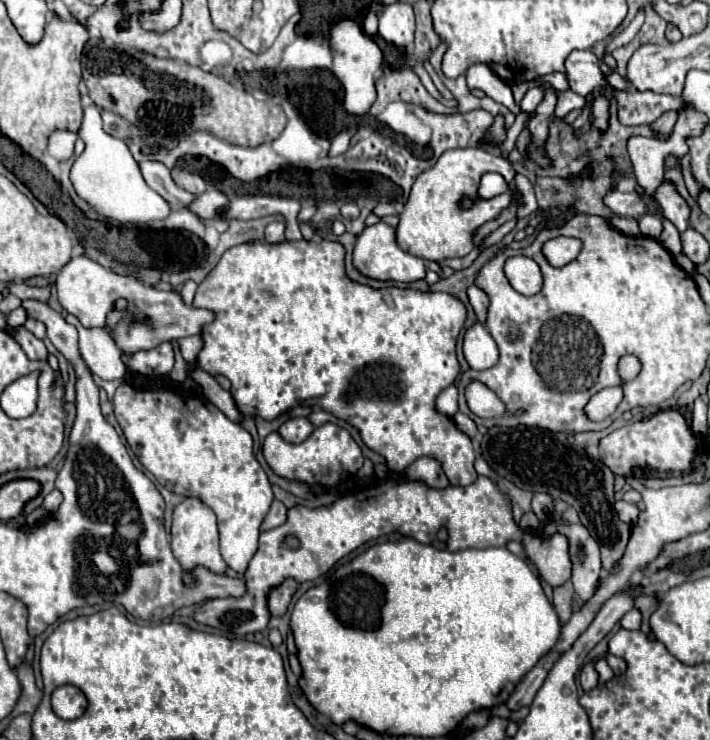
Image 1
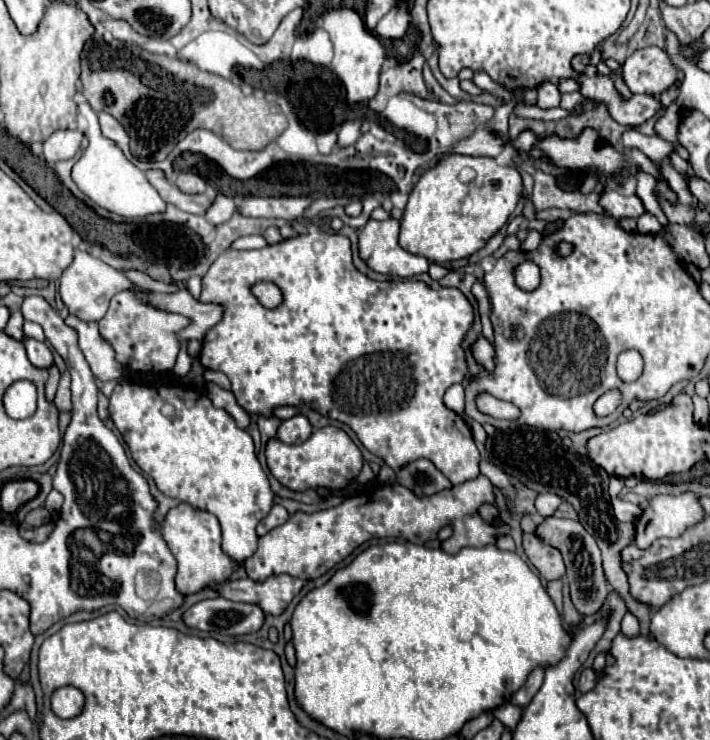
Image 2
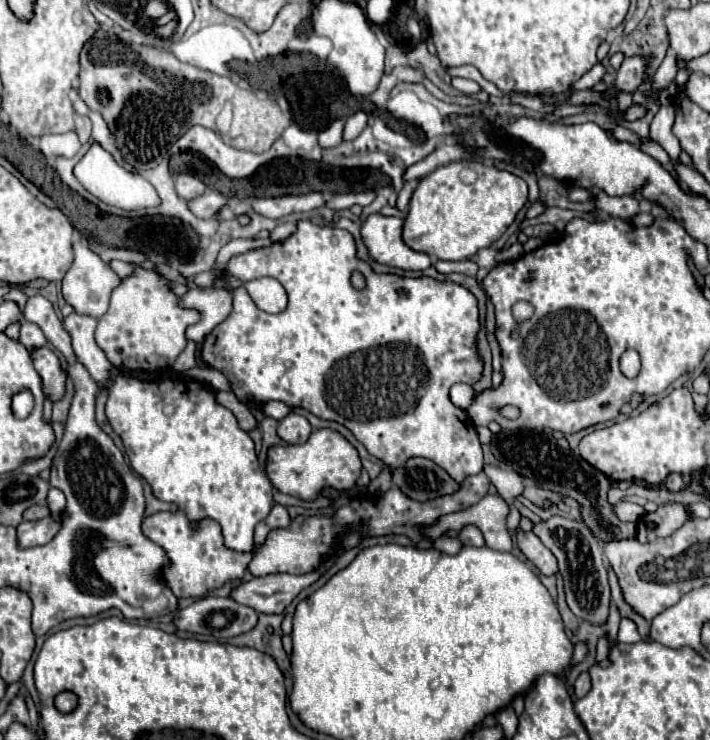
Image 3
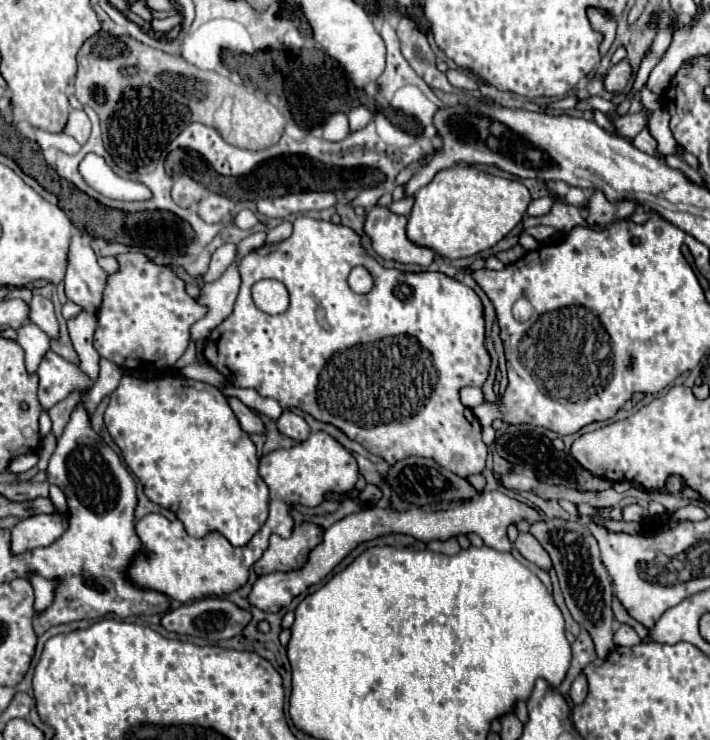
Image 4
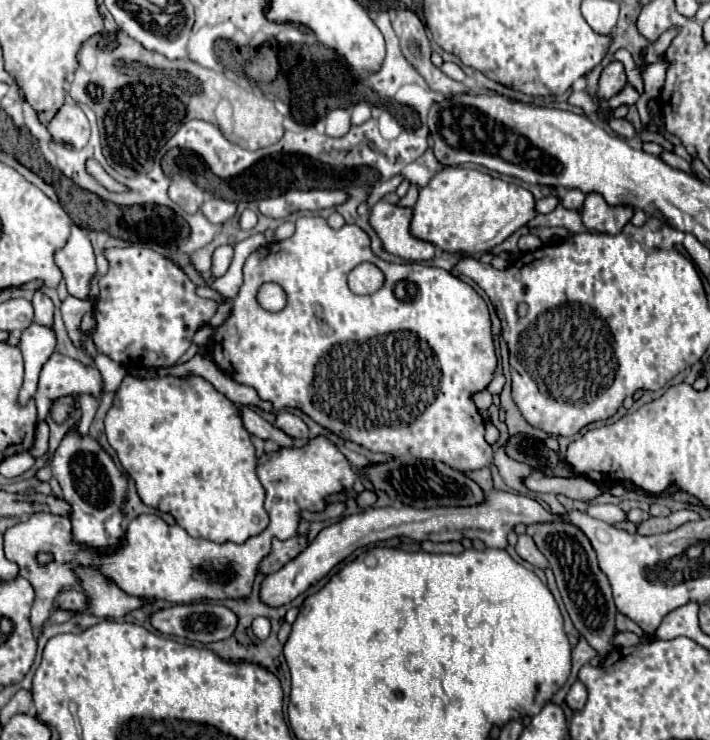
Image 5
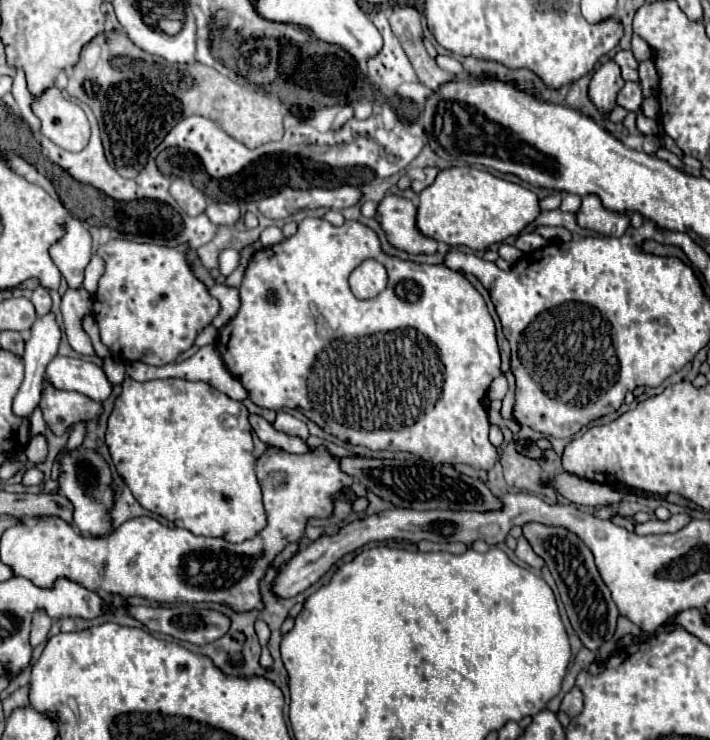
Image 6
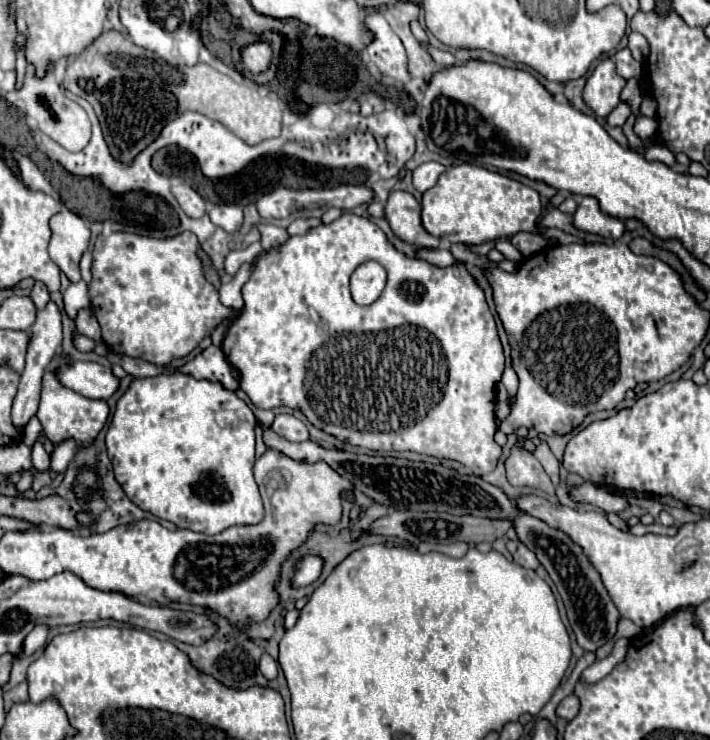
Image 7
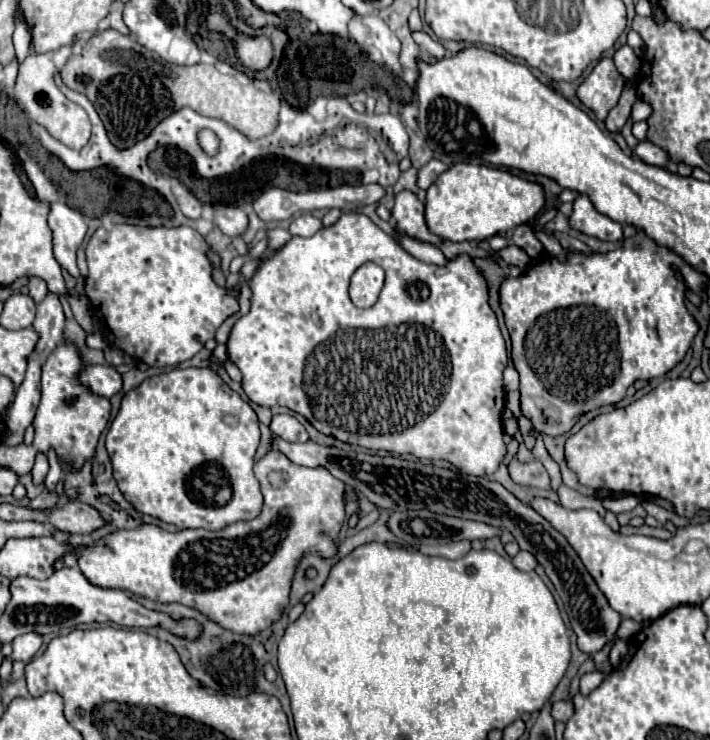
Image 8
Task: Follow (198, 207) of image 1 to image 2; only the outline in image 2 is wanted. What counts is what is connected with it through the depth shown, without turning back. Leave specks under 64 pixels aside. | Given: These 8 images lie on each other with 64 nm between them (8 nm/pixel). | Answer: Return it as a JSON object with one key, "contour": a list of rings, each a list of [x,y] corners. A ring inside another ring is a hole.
{"contour":[[[216,194],[214,200],[212,200],[212,204],[208,206],[204,218],[210,224],[218,226],[218,224],[224,224],[226,220],[230,220],[230,216],[234,214],[234,210],[236,210],[236,206],[234,206],[234,200],[232,198],[228,198],[224,194]]]}

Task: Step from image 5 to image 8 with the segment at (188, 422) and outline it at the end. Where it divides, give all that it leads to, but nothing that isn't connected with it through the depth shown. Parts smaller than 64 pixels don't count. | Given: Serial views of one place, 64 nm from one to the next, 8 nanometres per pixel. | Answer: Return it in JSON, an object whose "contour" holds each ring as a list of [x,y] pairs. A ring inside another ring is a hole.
{"contour":[[[174,368],[146,378],[124,394],[120,410],[106,434],[114,480],[138,512],[178,528],[204,528],[212,532],[260,514],[262,494],[252,472],[258,442],[260,430],[254,410],[210,368]]]}

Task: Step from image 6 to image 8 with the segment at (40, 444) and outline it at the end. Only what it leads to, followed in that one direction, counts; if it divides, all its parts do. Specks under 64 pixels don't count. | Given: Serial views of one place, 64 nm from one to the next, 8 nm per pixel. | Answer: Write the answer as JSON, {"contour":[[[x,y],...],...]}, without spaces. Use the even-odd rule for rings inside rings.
{"contour":[[[36,454],[36,462],[34,462],[34,468],[32,468],[32,474],[34,474],[34,482],[40,484],[46,474],[48,474],[48,458],[46,454]]]}

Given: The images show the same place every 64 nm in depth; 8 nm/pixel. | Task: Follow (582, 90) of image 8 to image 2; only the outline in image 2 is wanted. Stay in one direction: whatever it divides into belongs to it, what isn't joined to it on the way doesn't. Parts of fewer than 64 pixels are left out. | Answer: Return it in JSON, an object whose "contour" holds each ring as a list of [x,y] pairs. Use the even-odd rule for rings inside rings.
{"contour":[[[646,46],[624,62],[622,78],[634,94],[662,94],[676,82],[682,82],[684,72],[674,66],[664,48]]]}

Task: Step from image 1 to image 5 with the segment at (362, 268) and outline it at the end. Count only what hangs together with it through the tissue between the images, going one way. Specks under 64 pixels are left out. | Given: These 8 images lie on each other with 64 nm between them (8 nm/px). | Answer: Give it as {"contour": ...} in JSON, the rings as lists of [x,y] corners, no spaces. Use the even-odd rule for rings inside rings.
{"contour":[[[380,200],[370,208],[370,226],[378,234],[382,248],[388,254],[412,262],[426,262],[434,256],[434,246],[416,240],[408,232],[410,220],[412,220],[410,208],[398,208],[394,204],[388,204],[386,200]]]}

